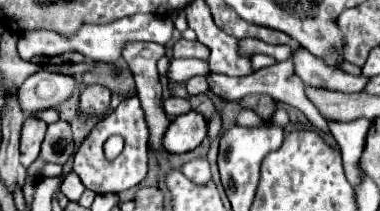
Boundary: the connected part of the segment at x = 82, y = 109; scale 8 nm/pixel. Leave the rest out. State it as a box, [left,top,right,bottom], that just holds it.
[79,85,111,115]

